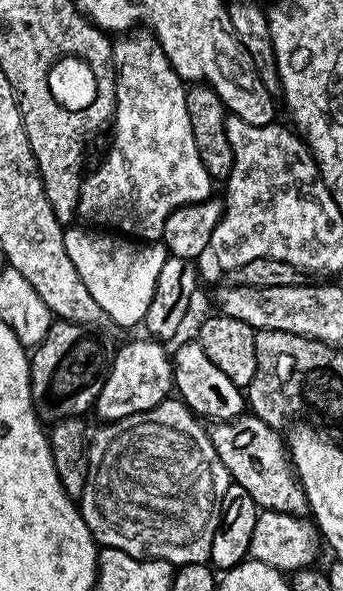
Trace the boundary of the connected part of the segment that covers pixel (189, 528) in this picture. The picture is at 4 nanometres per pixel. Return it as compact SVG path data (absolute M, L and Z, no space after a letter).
M170 396L155 408L102 425L102 430L92 435L87 488L83 488L79 509L97 543L119 548L136 558L171 562L174 567L209 562L211 540L215 540L217 523L221 521L223 492L227 492L231 479L215 452L210 431L200 424L198 415L180 397Z

